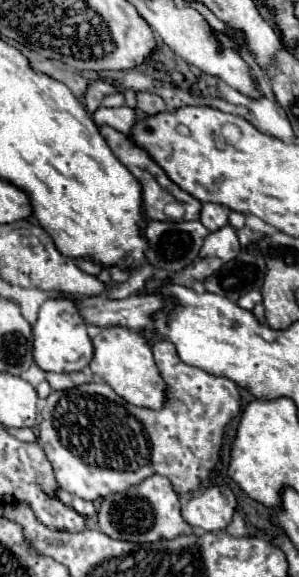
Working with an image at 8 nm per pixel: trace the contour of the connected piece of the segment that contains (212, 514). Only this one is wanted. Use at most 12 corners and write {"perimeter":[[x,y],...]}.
{"perimeter":[[209,487],[181,515],[191,527],[215,533],[231,523],[235,495]]}

